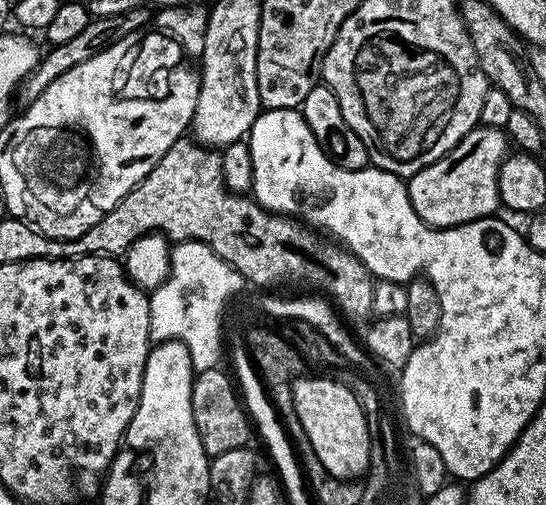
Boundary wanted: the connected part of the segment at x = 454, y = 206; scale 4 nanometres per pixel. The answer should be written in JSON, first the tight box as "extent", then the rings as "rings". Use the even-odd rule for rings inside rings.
{"extent":[407,126,510,228],"rings":[[[477,126],[442,158],[407,177],[408,197],[429,228],[453,228],[481,220],[501,207],[498,194],[498,170],[509,155],[510,141],[501,129]]]}

